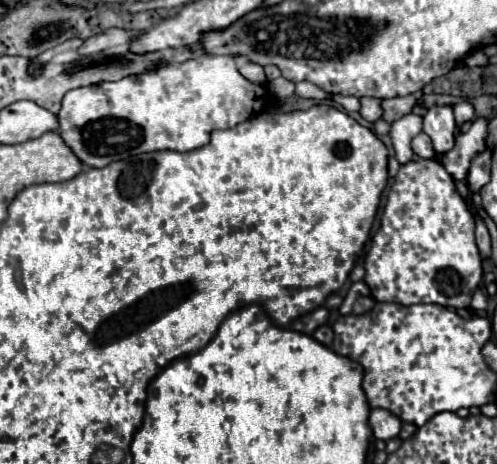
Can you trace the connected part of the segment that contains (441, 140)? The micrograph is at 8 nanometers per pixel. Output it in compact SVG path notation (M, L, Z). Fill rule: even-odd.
M431 106L423 116L423 132L431 138L437 154L445 154L453 148L455 126L451 106Z

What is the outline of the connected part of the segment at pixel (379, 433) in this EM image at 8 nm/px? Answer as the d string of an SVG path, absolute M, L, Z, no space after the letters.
M381 408L371 410L369 424L373 428L375 438L379 438L379 440L395 438L399 434L399 428L401 428L401 420L397 416L389 414L389 410L381 410Z

